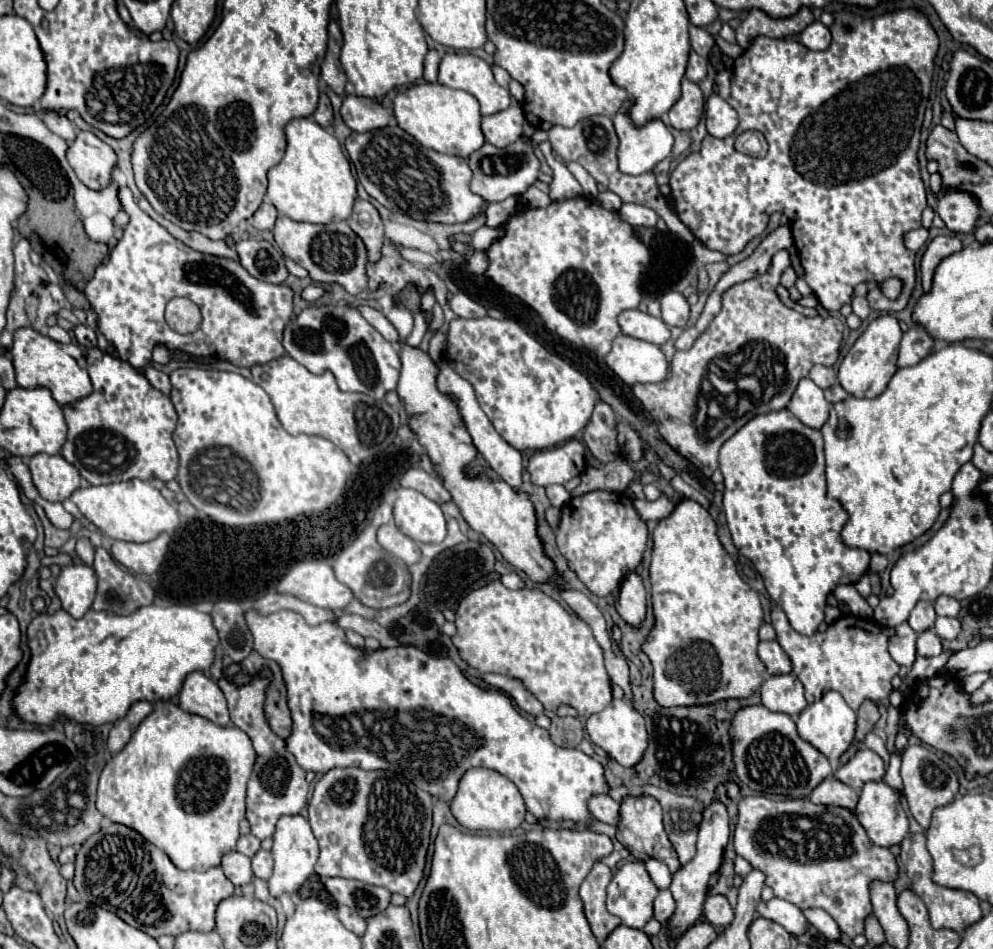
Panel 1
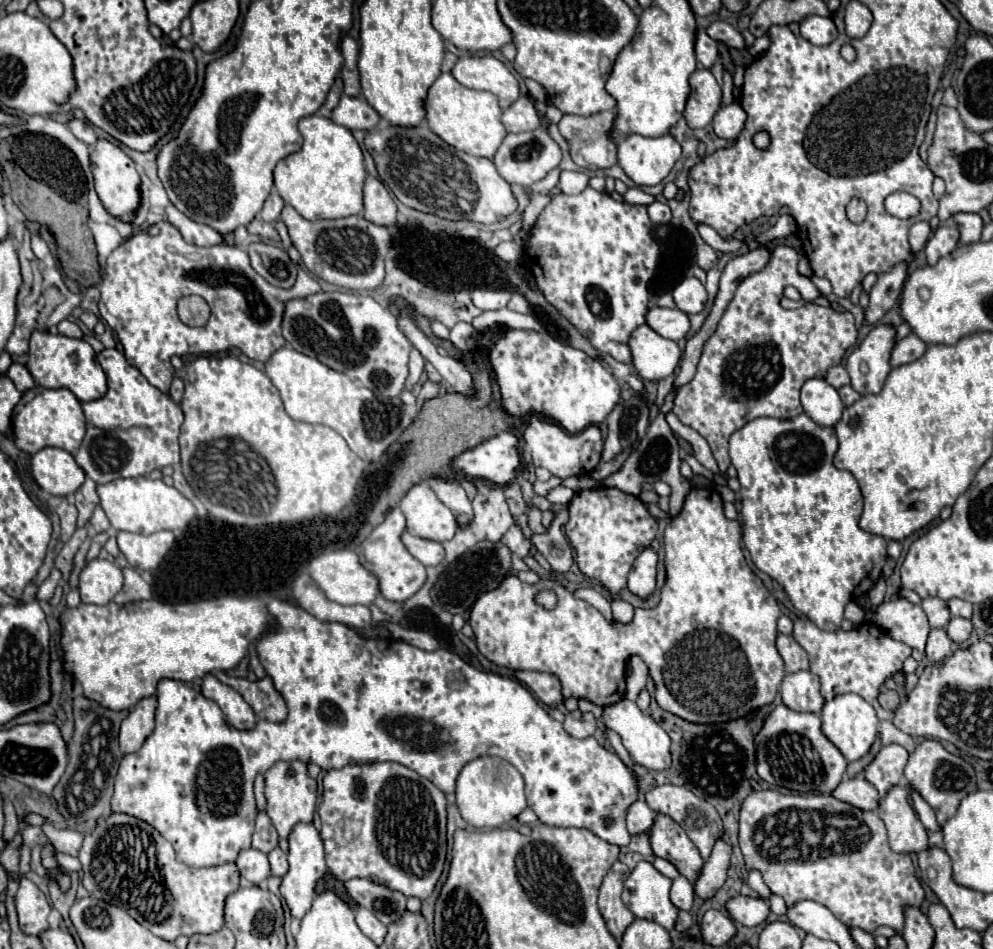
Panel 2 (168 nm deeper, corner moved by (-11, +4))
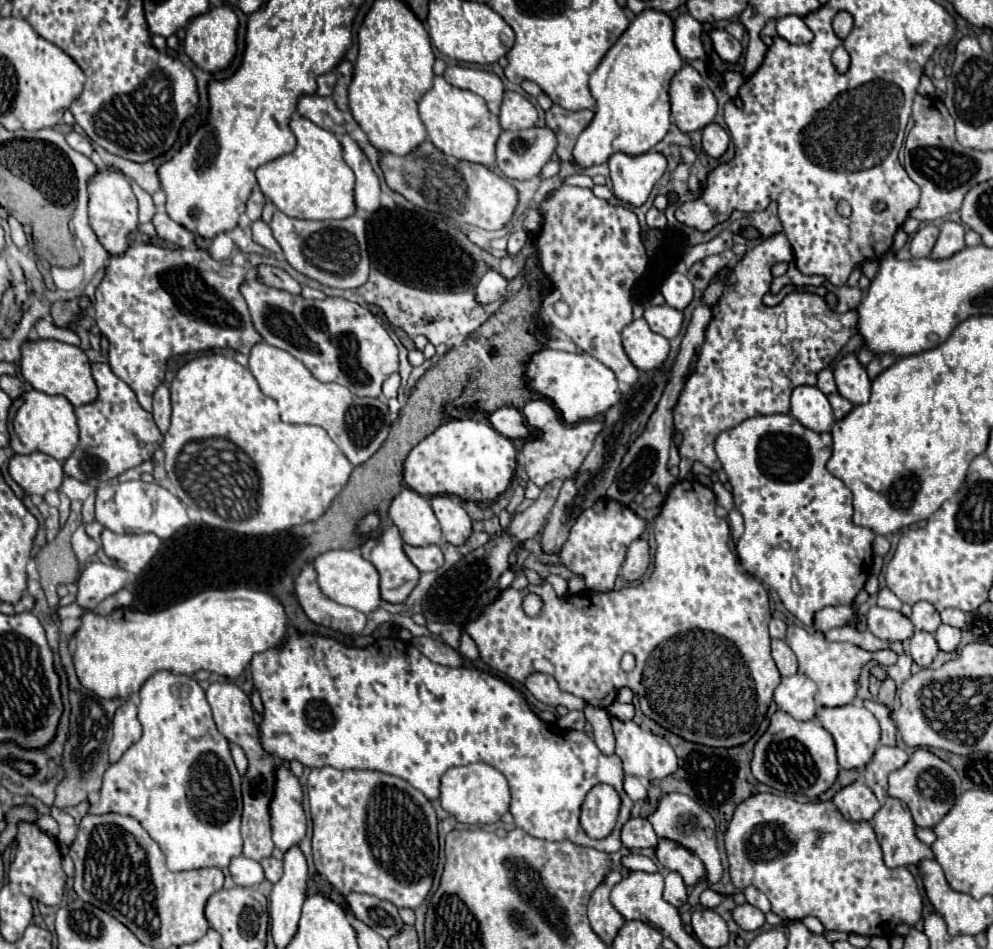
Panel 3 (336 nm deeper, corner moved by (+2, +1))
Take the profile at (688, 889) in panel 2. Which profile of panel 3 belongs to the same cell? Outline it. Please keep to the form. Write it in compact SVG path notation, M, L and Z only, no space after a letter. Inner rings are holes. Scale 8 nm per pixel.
M669 871L665 875L665 893L663 893L663 899L667 903L671 903L673 907L677 907L677 909L687 901L687 887L685 887L685 883L683 883L679 873Z

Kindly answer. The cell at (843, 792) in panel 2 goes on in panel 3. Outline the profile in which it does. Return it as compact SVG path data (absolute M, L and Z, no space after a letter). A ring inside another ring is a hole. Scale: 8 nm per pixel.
M859 781L837 791L833 797L833 803L847 819L853 819L853 821L871 821L875 811L881 807L873 791Z

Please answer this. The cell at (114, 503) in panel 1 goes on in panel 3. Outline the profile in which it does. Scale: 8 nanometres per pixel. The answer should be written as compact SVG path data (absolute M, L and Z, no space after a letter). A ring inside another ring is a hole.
M125 481L125 483L105 483L97 487L95 519L113 533L155 533L161 539L171 537L175 531L189 523L187 509L183 503L165 487L145 481Z

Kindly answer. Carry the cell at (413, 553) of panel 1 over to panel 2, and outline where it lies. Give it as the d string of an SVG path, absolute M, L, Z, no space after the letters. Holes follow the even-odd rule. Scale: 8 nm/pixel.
M408 532L402 534L402 542L408 548L408 552L418 558L424 566L438 566L444 560L444 546L434 540L424 540L418 536L412 536Z

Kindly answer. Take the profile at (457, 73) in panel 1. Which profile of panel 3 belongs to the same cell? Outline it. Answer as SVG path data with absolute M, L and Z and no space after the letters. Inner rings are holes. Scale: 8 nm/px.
M449 65L443 73L445 81L449 81L451 85L459 87L459 89L467 89L477 93L479 97L483 97L489 105L491 113L499 113L501 107L501 99L503 99L503 81L485 69L473 69L473 67L465 67L465 65Z

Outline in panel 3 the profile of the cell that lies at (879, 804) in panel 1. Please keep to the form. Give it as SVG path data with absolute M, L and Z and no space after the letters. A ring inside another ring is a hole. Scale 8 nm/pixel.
M887 797L871 819L871 825L883 849L887 867L915 865L921 859L933 859L933 851L915 837L915 823L911 813L899 799Z

